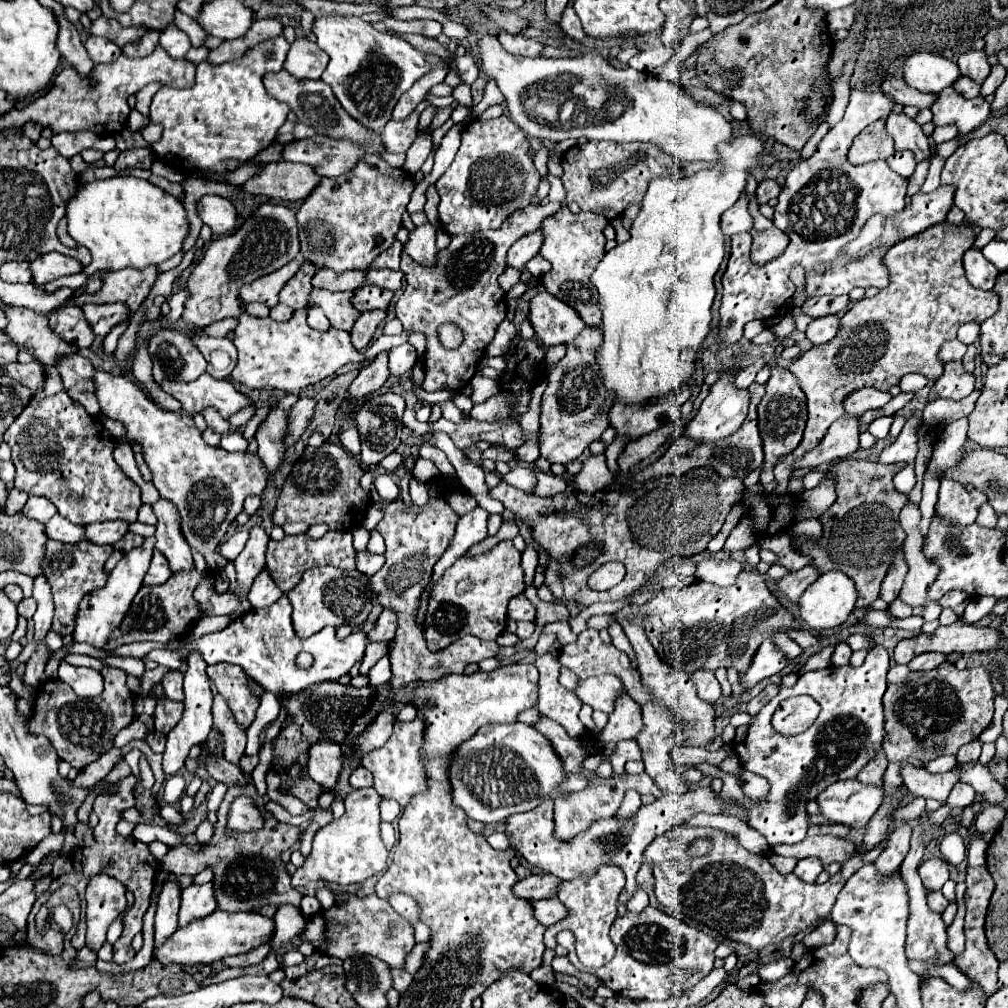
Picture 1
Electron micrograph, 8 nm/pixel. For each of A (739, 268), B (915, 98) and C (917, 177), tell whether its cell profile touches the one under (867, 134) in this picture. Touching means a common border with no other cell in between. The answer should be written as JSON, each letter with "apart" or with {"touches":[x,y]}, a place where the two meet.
{"A":{"touches":[852,143]},"B":"apart","C":"apart"}

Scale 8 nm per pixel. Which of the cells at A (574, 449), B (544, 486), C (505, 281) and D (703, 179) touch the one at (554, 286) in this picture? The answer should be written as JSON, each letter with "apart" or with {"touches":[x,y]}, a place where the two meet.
{"A":{"touches":[594,326]},"B":"apart","C":"apart","D":{"touches":[596,291]}}

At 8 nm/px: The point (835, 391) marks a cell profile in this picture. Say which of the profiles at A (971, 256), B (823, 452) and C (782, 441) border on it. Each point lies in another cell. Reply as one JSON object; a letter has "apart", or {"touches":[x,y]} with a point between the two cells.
{"A":{"touches":[965,274]},"B":{"touches":[818,443]},"C":{"touches":[806,407]}}

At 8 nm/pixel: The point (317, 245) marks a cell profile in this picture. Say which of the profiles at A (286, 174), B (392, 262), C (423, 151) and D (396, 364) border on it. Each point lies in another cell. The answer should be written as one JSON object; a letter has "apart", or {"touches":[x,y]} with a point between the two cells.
{"A":{"touches":[313,190]},"B":{"touches":[380,253]},"C":{"touches":[406,172]},"D":"apart"}

